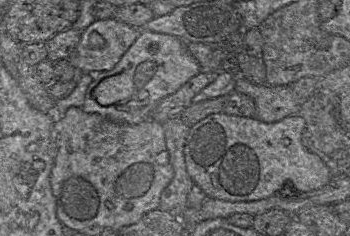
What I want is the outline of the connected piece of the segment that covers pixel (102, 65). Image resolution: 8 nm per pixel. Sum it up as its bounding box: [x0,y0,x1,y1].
[67,18,140,73]

